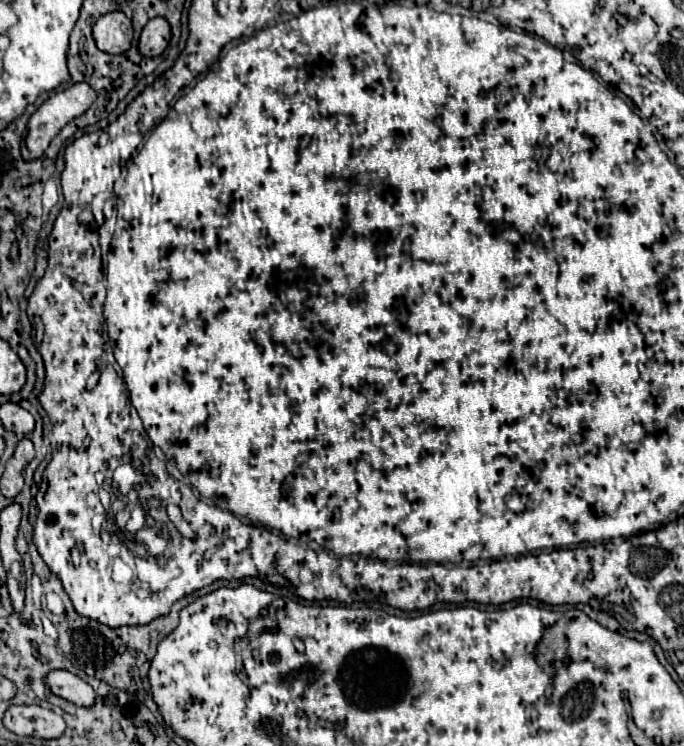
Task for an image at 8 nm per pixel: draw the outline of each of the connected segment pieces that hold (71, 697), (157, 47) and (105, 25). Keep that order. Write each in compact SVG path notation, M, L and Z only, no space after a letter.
M50 670L44 676L44 684L50 688L52 694L56 694L76 706L92 706L94 704L92 686L68 670Z
M152 18L140 36L140 52L148 58L152 56L160 56L166 46L170 44L172 38L172 28L168 24L166 18Z
M122 12L104 14L94 24L94 40L106 54L124 54L132 46L132 22Z

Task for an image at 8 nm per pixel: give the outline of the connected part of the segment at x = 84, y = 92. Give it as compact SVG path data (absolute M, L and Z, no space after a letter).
M88 82L72 84L70 88L52 94L52 96L30 116L30 120L28 120L28 130L26 130L26 136L24 136L24 150L22 150L24 160L40 158L40 156L44 154L44 150L48 148L48 144L56 138L56 134L58 134L68 122L72 122L74 118L82 116L82 114L92 106L94 100L96 100L96 92L94 92L94 88L92 88Z

